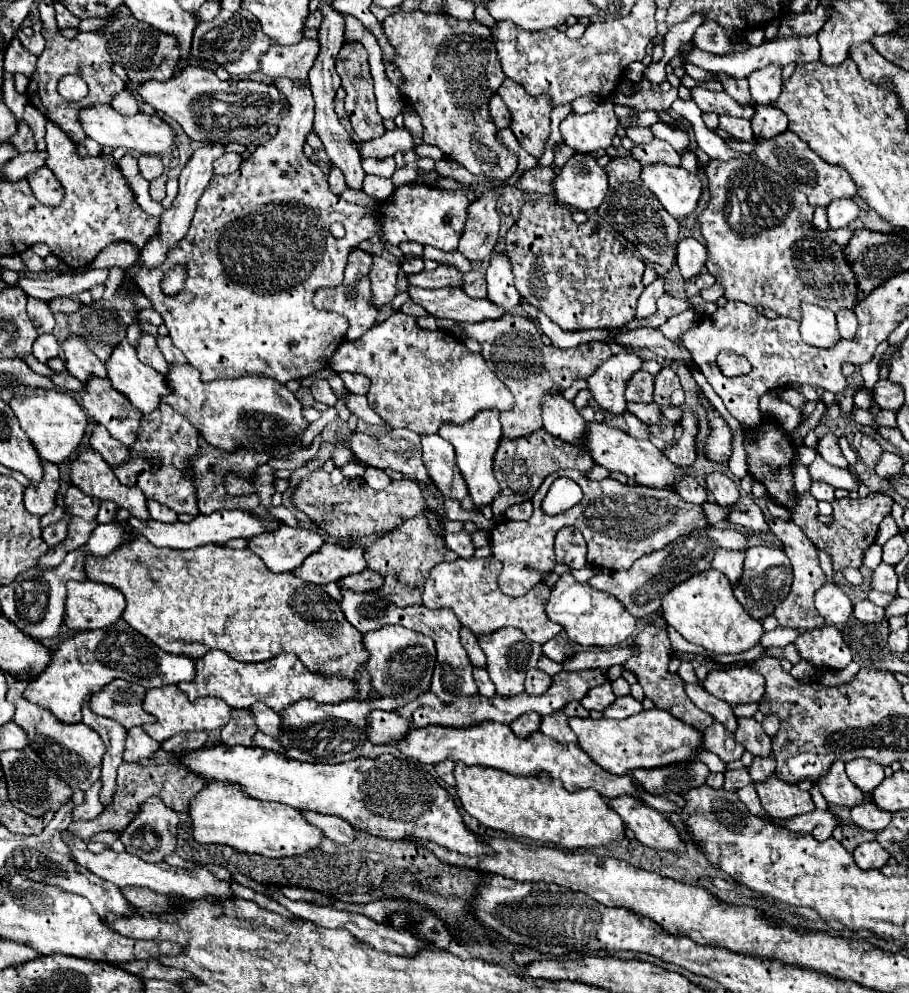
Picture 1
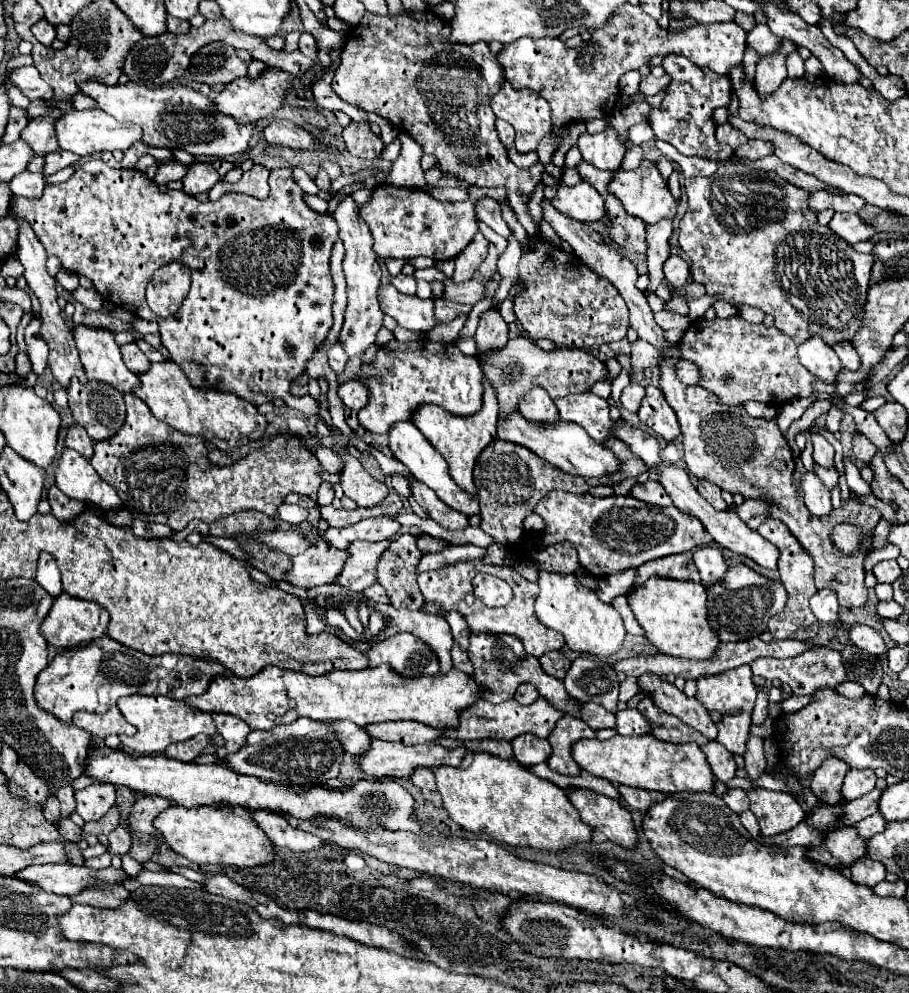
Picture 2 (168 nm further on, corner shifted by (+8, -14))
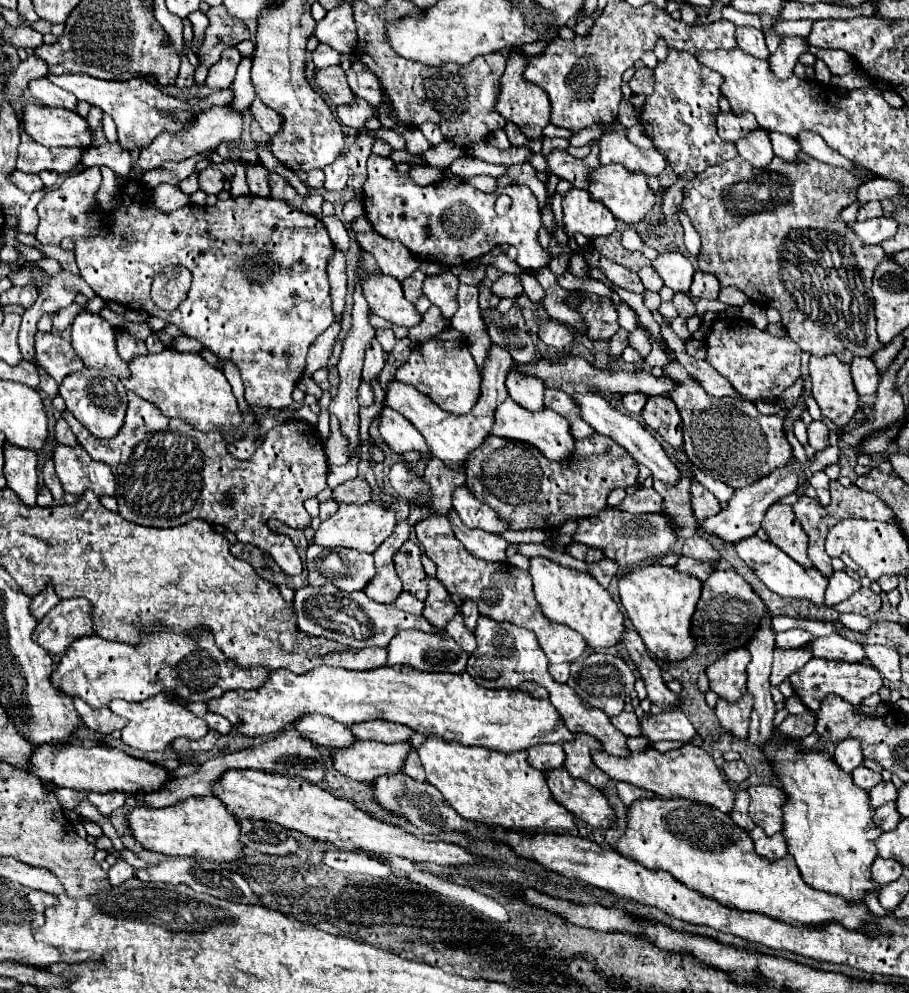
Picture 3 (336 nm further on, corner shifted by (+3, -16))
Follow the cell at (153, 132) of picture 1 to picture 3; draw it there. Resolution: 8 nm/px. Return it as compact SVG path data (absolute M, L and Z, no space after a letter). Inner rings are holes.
M28 104L22 114L24 130L46 148L90 148L94 144L94 130L88 128L86 118L66 108L46 108Z

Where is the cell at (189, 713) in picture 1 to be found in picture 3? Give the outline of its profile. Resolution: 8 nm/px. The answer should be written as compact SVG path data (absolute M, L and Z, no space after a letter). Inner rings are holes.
M154 696L144 702L126 702L126 700L114 700L110 702L110 710L118 716L124 716L128 720L128 726L122 728L122 742L142 750L142 752L152 752L152 750L166 750L176 738L188 738L188 740L198 740L208 734L210 726L206 720L194 716L190 710L186 710L182 704L176 700L166 700L166 696Z

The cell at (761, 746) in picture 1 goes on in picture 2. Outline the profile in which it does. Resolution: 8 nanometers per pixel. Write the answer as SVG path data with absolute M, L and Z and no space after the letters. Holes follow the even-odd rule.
M723 714L723 720L715 724L719 730L719 744L723 744L731 754L743 754L745 742L749 738L751 714Z

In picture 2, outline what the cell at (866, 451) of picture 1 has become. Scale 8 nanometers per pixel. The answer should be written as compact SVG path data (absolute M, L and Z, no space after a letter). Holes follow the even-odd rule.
M855 432L853 436L853 452L859 460L863 460L865 464L869 464L869 460L873 458L873 454L877 452L877 448L871 444L871 440L867 440L861 432Z

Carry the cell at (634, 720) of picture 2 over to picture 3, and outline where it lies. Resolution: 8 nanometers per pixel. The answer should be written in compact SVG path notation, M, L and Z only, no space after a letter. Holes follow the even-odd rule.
M636 706L636 716L640 722L642 738L646 738L652 744L658 740L690 742L690 738L696 736L694 726L690 724L690 720L682 710L670 710L654 716L650 712L644 712L640 706Z

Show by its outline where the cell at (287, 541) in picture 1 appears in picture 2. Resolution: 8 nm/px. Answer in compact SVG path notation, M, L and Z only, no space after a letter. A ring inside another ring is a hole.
M321 540L311 546L307 552L293 558L293 568L287 572L287 582L297 588L315 588L321 584L337 582L337 574L341 574L347 552L337 550L329 542Z

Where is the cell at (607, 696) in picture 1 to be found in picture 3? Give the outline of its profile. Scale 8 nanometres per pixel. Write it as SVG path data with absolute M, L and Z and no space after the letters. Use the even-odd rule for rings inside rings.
M620 712L618 716L610 718L612 724L624 734L624 736L640 736L640 728L638 728L638 718L636 714L628 714L628 712Z

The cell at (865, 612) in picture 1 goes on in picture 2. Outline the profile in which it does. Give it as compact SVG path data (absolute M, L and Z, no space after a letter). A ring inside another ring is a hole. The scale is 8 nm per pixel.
M855 626L855 628L851 628L849 638L851 638L851 642L857 648L861 648L861 650L877 656L877 658L881 658L887 652L887 646L885 646L883 638L879 636L879 632L875 632L869 626Z

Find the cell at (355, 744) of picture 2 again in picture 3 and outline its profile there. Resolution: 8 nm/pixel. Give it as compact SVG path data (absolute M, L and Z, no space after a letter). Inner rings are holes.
M322 714L306 716L306 720L298 720L298 724L294 724L294 726L302 732L302 736L310 738L318 746L350 748L356 742L356 736L352 734L350 726L338 724Z

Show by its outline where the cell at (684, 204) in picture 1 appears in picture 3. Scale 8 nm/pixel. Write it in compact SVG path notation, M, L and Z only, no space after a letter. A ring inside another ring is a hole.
M610 164L610 166L600 166L596 172L590 174L590 188L588 188L590 196L594 200L602 200L604 206L620 220L624 220L626 224L638 224L646 218L646 214L654 208L656 204L656 194L652 192L652 188L646 182L646 176L642 176L640 172L628 172L618 164Z

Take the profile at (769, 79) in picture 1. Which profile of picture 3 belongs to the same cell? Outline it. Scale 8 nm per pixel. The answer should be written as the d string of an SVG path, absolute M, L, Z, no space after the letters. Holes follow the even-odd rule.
M788 36L776 50L776 54L770 56L770 72L778 76L780 80L786 80L794 74L794 66L798 62L798 56L806 52L806 40L800 36Z

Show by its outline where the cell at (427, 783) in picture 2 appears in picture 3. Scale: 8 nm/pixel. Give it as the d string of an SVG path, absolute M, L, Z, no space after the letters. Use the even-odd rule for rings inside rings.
M410 752L410 756L406 758L404 772L406 772L410 778L418 780L418 782L426 782L426 774L424 774L422 762L420 762L420 758L418 758L418 754L416 754L416 752Z

